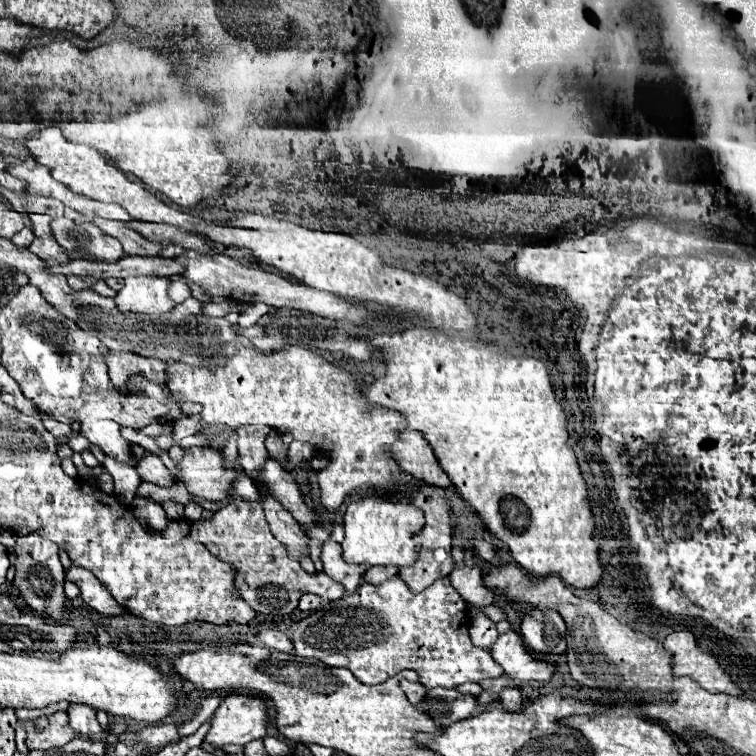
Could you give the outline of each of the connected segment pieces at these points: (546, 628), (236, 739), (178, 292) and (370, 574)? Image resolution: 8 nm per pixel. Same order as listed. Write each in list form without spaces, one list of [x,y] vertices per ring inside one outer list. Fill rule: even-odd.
[[[530,609],[522,621],[522,641],[538,657],[566,651],[566,625],[556,611]]]
[[[234,693],[228,695],[210,719],[204,743],[220,749],[224,745],[248,745],[266,735],[266,705],[262,697]]]
[[[174,281],[174,283],[170,283],[168,293],[170,293],[172,301],[182,303],[182,301],[184,301],[184,299],[190,295],[190,289],[188,289],[188,285],[186,285],[184,281]]]
[[[368,569],[366,573],[364,573],[364,581],[366,583],[372,583],[372,585],[380,585],[382,581],[386,581],[386,579],[390,579],[390,577],[394,577],[398,573],[398,569]]]

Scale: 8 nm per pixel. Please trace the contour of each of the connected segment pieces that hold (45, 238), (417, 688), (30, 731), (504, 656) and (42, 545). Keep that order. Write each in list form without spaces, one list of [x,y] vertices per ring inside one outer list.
[[[30,215],[30,221],[34,231],[34,241],[30,243],[28,249],[48,263],[66,263],[68,259],[50,231],[52,219],[48,215]]]
[[[400,679],[400,687],[412,705],[418,705],[418,701],[424,697],[424,691],[426,691],[426,687],[422,683],[412,683],[408,679]]]
[[[56,711],[48,715],[48,727],[36,729],[36,719],[26,719],[26,747],[28,749],[60,749],[66,745],[76,733],[72,733],[68,725],[68,713],[66,711]]]
[[[514,631],[498,635],[496,643],[488,651],[494,661],[504,669],[504,675],[514,681],[548,681],[552,677],[552,665],[532,659],[532,655]]]
[[[28,533],[28,535],[18,537],[14,555],[16,555],[14,585],[20,589],[20,595],[30,605],[30,609],[36,611],[46,623],[66,623],[68,621],[66,595],[62,589],[64,567],[58,559],[58,547],[38,533]]]

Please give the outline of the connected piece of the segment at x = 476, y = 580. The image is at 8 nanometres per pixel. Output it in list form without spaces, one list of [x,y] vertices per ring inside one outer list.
[[[456,567],[448,577],[452,587],[464,597],[468,605],[484,607],[494,601],[494,593],[484,585],[482,571],[478,567]]]

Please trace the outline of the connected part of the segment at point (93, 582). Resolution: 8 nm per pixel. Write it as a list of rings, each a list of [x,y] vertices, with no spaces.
[[[72,563],[70,569],[66,571],[66,579],[80,587],[82,599],[92,609],[96,609],[96,611],[100,611],[104,615],[120,615],[120,613],[124,613],[124,609],[112,599],[112,595],[108,591],[104,591],[104,585],[100,585],[100,581],[88,569]]]

